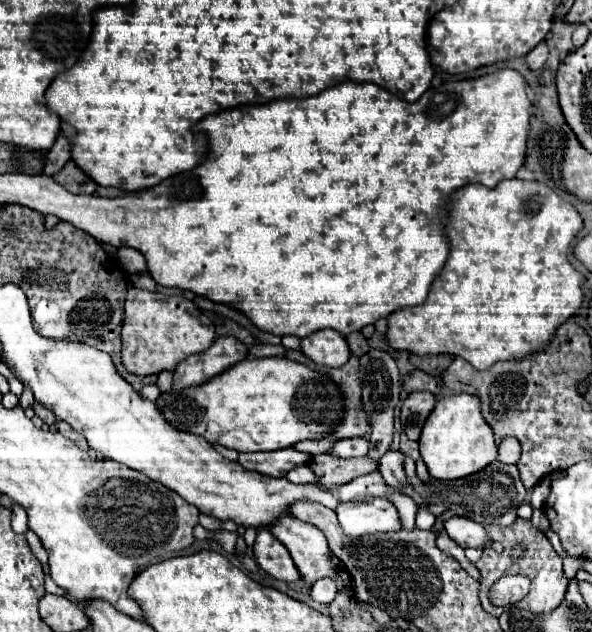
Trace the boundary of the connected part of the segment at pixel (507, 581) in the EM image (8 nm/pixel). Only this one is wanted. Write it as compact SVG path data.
M501 576L489 592L489 600L493 606L509 606L525 596L529 590L529 580L525 576Z

